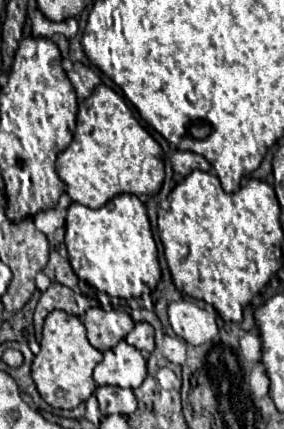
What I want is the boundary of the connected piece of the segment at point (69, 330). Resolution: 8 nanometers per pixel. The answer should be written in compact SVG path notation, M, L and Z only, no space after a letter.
M55 310L45 320L41 350L31 364L31 378L37 386L39 396L49 406L73 410L75 406L85 402L97 388L91 374L93 374L93 368L101 362L101 358L103 354L89 344L85 326L81 324L81 320L77 316Z

